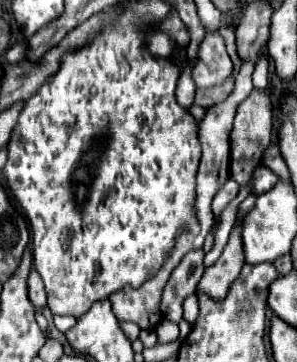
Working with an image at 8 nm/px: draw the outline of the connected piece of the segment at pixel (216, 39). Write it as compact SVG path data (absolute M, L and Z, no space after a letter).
M209 33L199 45L197 59L191 69L191 77L199 89L211 89L223 85L231 75L233 63L225 51L223 37L219 33Z

